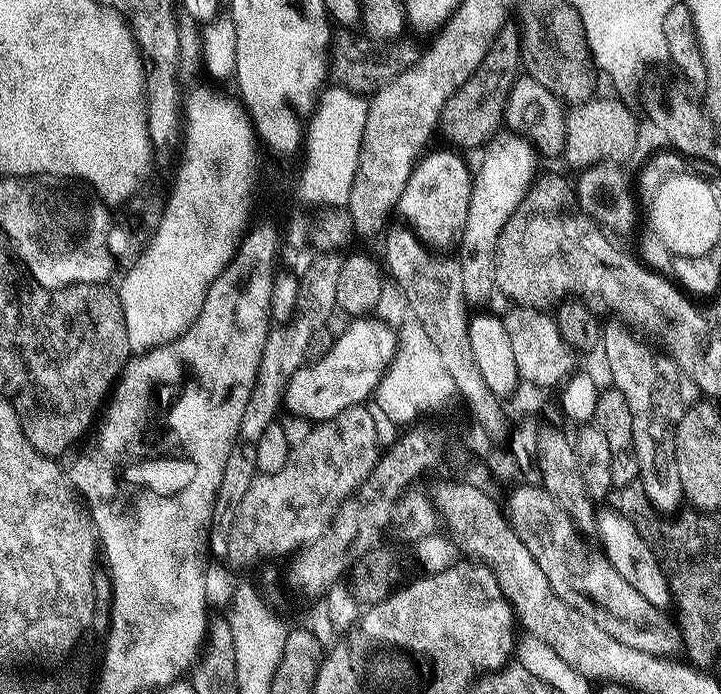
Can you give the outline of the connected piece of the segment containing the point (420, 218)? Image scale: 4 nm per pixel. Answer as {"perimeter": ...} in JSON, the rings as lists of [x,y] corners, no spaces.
{"perimeter":[[[436,148],[433,152],[431,150],[425,151],[415,161],[409,181],[406,182],[405,190],[399,200],[398,208],[413,220],[411,223],[418,229],[419,235],[431,245],[448,244],[452,239],[453,243],[463,233],[464,223],[468,220],[473,179],[473,169],[468,169],[467,162],[458,153],[451,152],[448,148]]]}

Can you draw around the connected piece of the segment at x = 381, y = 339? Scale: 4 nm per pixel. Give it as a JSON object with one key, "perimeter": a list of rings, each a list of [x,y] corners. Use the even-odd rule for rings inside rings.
{"perimeter":[[[369,314],[349,319],[348,328],[337,335],[332,349],[320,360],[300,367],[288,379],[283,405],[296,416],[304,417],[310,422],[332,420],[347,408],[353,408],[365,403],[364,399],[371,397],[380,385],[392,360],[396,357],[396,340],[398,332],[395,327],[391,328],[384,320],[379,320],[379,315]]]}

